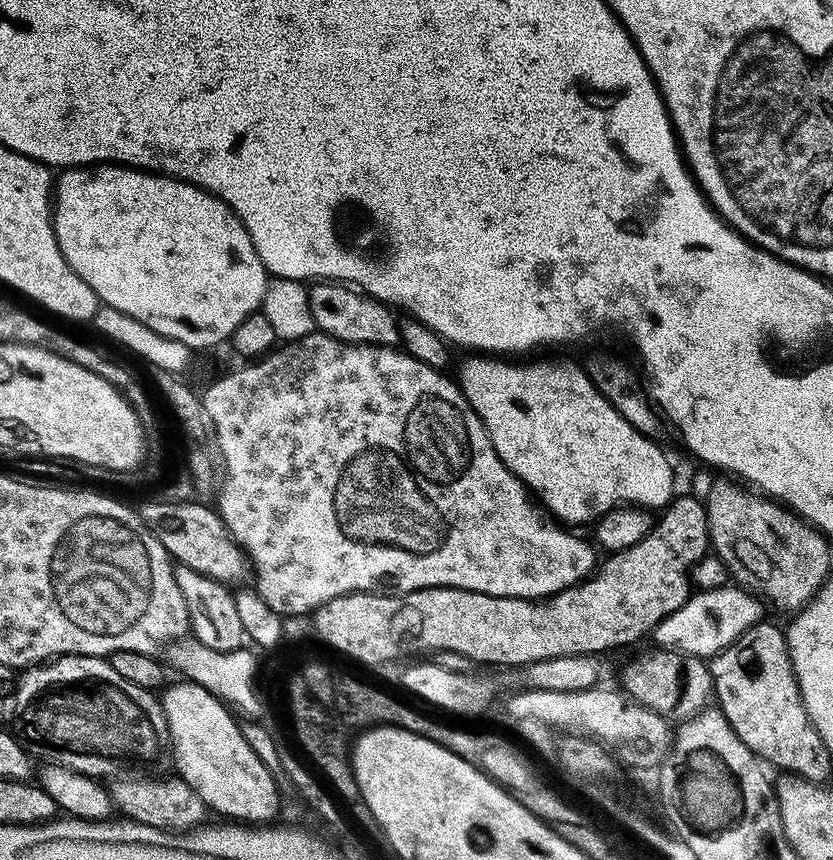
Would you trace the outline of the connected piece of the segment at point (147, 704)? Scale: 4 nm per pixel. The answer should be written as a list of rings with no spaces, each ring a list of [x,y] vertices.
[[[59,656],[56,660],[50,660],[47,664],[38,664],[34,668],[25,668],[19,673],[18,679],[14,684],[14,711],[11,713],[10,721],[11,731],[14,733],[17,741],[33,744],[40,751],[41,761],[58,766],[66,766],[78,774],[86,774],[93,778],[111,777],[112,771],[116,768],[119,760],[156,760],[160,755],[165,755],[169,747],[168,723],[164,717],[164,705],[158,699],[155,691],[135,685],[127,678],[122,678],[118,671],[114,670],[108,658],[103,656]]]

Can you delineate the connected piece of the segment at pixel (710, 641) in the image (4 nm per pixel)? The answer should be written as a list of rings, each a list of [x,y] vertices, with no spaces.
[[[736,584],[701,589],[689,595],[681,608],[674,610],[652,633],[659,649],[686,653],[687,656],[711,658],[719,654],[746,630],[764,619],[765,603],[745,588]]]

